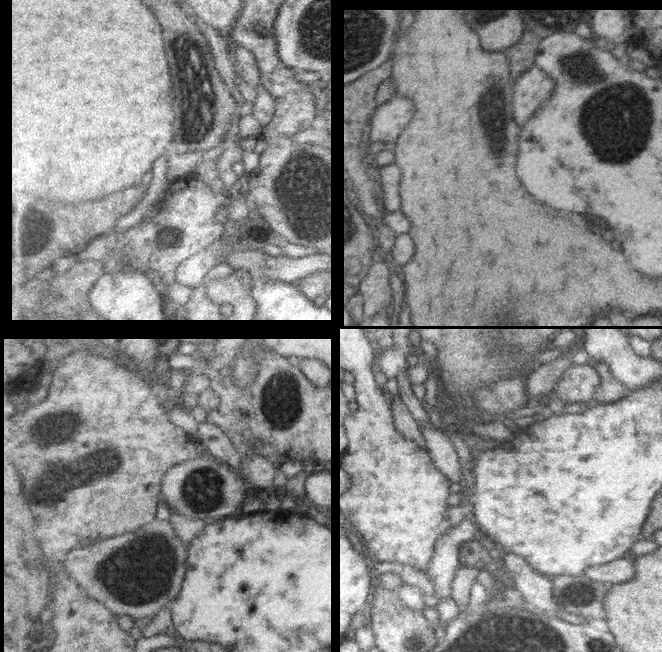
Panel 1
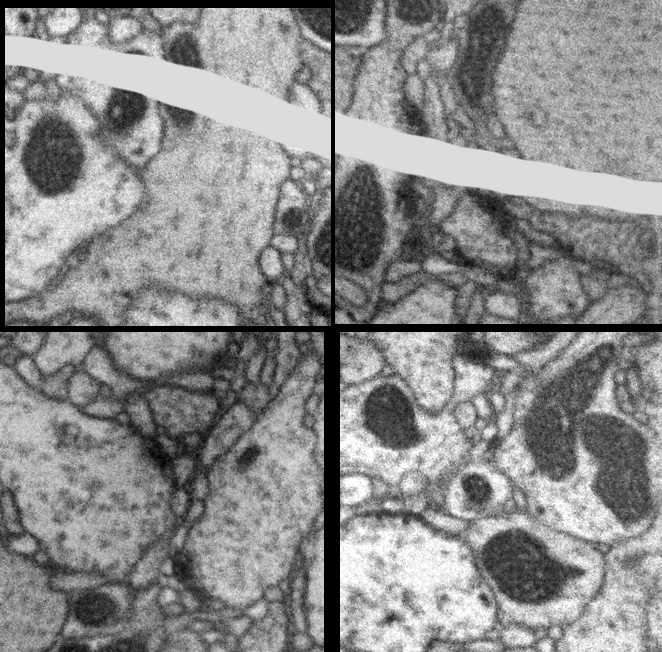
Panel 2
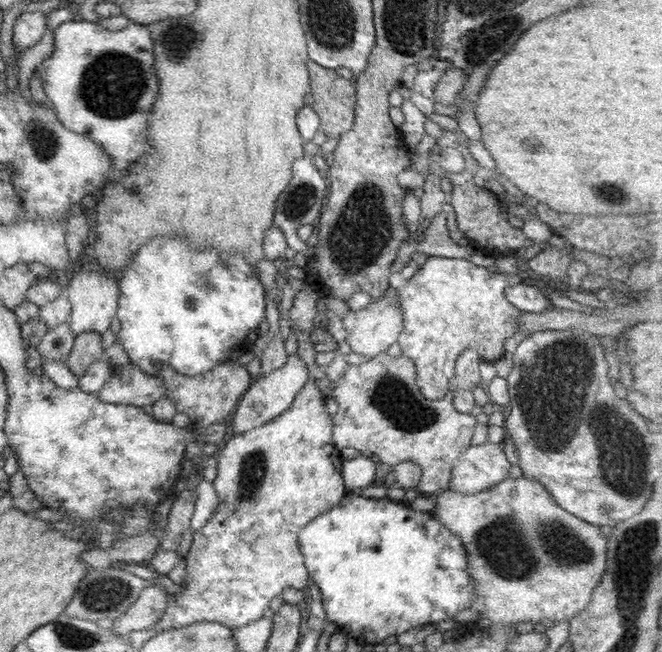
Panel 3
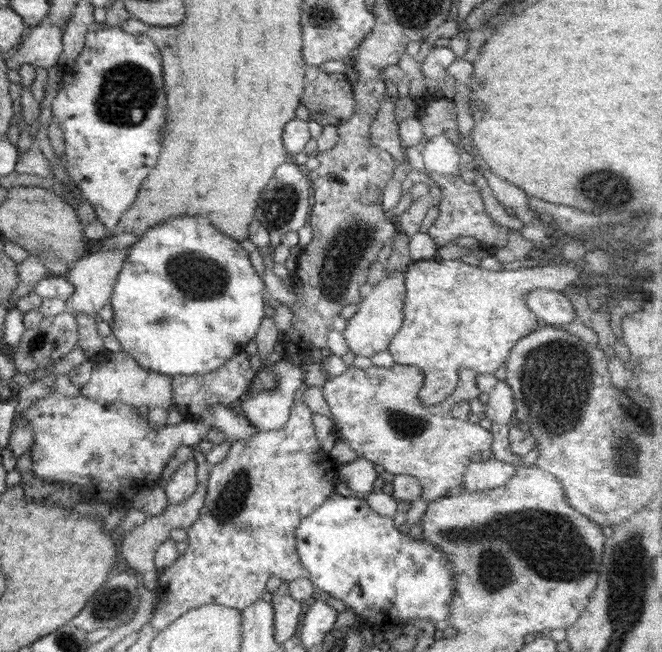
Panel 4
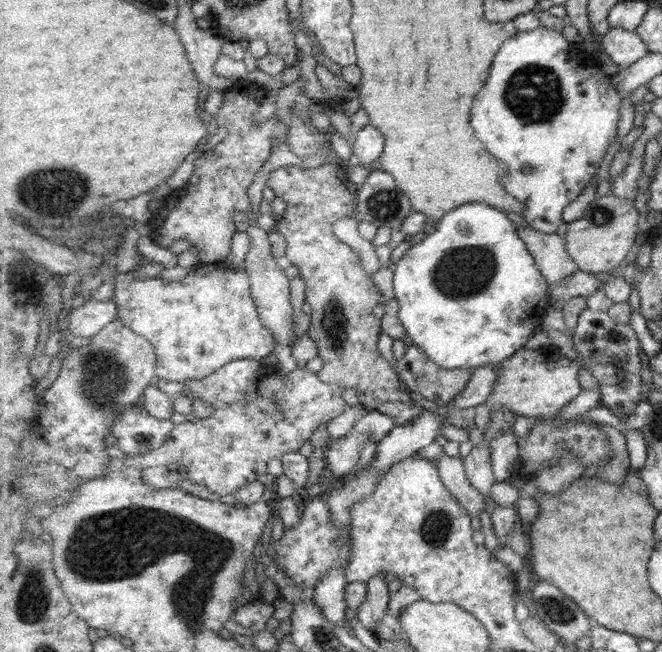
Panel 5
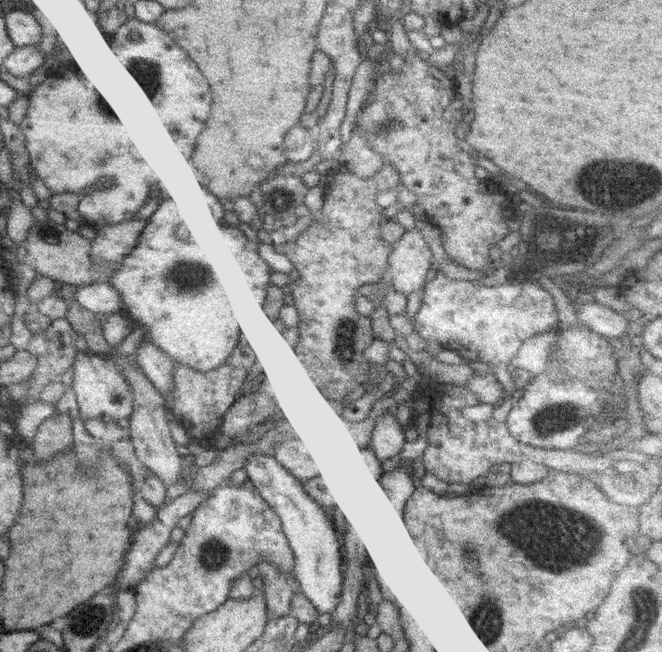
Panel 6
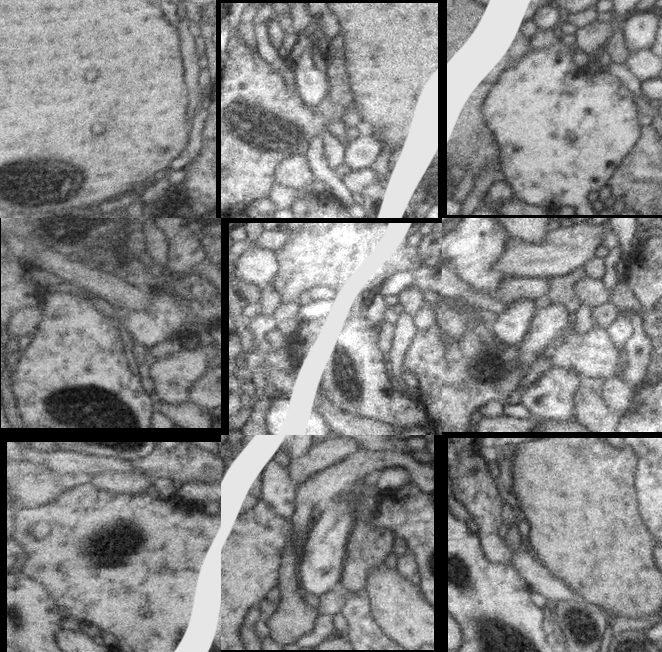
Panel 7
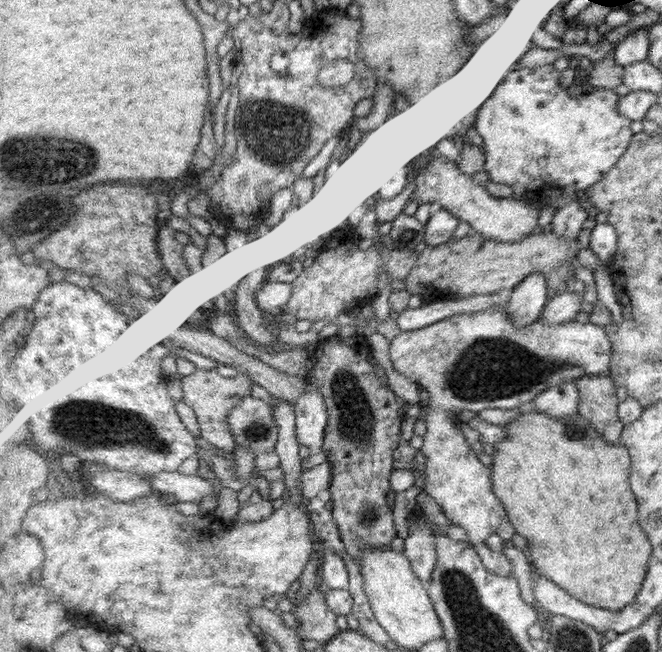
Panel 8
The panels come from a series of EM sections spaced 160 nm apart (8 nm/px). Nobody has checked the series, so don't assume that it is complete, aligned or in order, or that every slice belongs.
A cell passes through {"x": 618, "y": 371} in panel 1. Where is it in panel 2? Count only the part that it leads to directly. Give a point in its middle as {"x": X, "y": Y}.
{"x": 67, "y": 341}

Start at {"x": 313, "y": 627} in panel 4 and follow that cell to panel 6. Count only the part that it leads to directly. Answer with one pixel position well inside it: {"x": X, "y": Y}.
{"x": 309, "y": 534}

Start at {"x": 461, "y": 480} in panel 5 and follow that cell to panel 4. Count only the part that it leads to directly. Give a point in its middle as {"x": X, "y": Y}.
{"x": 137, "y": 548}

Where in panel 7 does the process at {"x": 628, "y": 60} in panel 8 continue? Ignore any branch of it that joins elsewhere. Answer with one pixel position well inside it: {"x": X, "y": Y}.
{"x": 641, "y": 29}

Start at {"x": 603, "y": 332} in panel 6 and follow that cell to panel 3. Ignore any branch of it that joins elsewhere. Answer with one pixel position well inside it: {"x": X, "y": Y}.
{"x": 528, "y": 299}

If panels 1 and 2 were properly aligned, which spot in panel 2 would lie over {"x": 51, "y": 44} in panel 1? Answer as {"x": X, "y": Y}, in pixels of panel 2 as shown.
{"x": 626, "y": 55}

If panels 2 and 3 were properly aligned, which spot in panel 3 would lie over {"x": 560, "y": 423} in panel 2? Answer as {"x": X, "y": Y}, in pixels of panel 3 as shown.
{"x": 554, "y": 404}

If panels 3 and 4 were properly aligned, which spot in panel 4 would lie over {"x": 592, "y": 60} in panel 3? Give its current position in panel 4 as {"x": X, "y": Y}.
{"x": 581, "y": 44}

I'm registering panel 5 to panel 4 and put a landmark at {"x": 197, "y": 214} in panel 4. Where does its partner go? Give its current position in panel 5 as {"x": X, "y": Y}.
{"x": 464, "y": 214}

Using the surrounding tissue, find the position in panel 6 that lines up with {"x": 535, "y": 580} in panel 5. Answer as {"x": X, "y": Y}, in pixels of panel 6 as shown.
{"x": 114, "y": 588}

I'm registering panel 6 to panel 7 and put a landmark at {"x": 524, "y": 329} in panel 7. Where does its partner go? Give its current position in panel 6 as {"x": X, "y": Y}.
{"x": 129, "y": 338}

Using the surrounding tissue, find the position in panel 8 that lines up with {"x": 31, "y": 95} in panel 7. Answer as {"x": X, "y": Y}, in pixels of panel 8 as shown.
{"x": 40, "y": 77}

